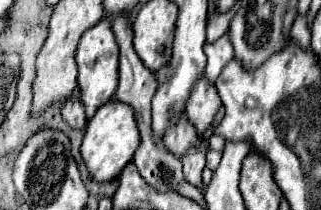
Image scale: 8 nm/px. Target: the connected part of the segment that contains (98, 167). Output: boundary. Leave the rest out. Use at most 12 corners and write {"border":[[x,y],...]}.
{"border":[[113,99],[87,121],[81,157],[113,181],[139,147],[135,113]]}

